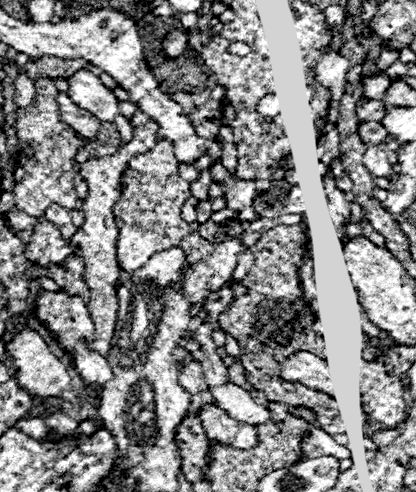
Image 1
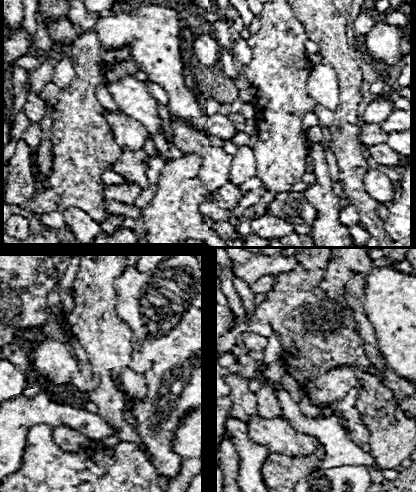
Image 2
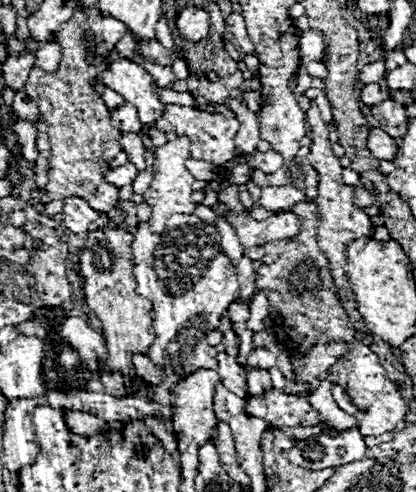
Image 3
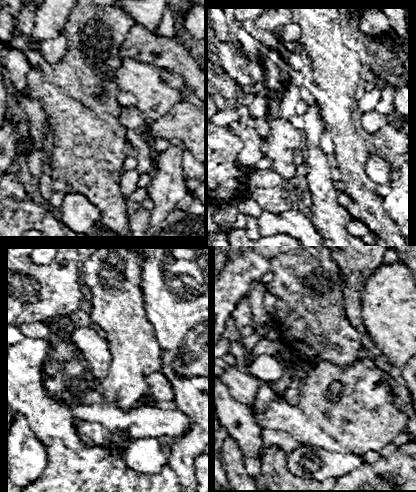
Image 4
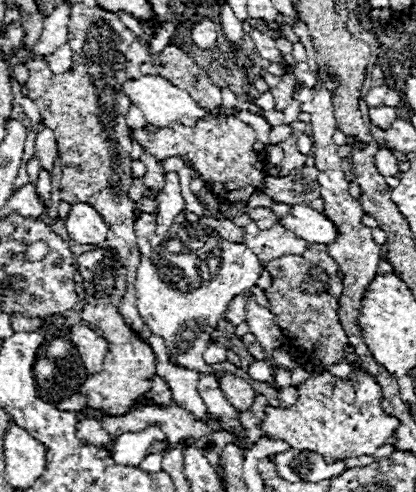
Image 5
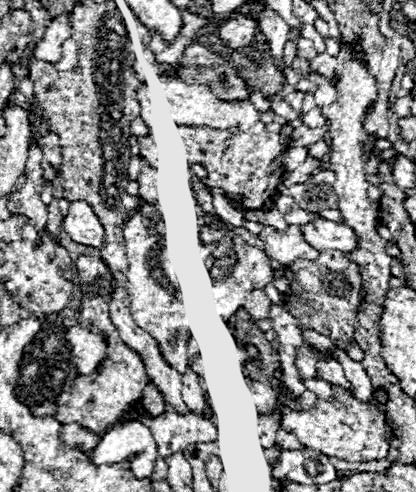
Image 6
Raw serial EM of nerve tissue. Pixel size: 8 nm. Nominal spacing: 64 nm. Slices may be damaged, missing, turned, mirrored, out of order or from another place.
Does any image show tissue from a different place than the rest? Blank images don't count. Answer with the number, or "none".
none

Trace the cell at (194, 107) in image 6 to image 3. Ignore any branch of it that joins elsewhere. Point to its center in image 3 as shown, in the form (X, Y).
(131, 80)

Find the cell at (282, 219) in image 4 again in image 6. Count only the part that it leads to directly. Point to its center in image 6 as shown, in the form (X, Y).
(323, 234)

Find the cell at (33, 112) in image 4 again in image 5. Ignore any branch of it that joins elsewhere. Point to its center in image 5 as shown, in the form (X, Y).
(46, 147)

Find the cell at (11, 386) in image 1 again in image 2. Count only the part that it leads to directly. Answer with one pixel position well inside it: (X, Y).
(13, 419)

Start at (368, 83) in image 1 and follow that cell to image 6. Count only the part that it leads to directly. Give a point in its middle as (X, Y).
(402, 106)

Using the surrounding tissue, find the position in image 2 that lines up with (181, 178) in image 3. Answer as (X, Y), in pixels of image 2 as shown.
(186, 202)

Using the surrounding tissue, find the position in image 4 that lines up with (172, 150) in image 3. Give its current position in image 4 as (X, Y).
(173, 148)

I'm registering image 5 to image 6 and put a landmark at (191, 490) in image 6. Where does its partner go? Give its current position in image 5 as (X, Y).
(209, 485)

